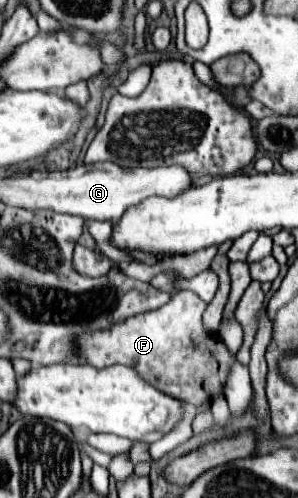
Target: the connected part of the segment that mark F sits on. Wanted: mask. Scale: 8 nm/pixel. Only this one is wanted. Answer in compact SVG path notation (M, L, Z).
M181 290L163 308L133 316L133 320L125 320L125 324L109 328L109 332L93 332L93 336L85 336L85 360L95 368L109 368L115 364L131 366L141 376L145 376L145 380L149 380L149 384L153 384L157 390L197 408L211 406L217 398L225 396L225 384L235 358L227 350L223 338L219 334L207 332L207 328L203 326L205 308L207 304L197 294L193 294L191 290Z

